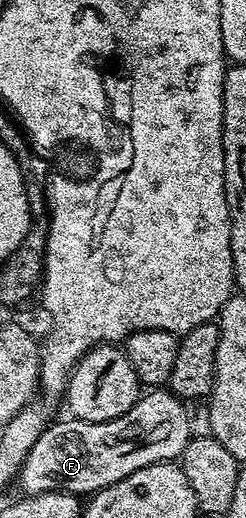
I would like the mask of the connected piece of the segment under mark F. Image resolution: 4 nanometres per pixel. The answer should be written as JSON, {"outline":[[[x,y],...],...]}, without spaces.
{"outline":[[[152,389],[141,394],[140,399],[122,417],[114,417],[105,423],[91,423],[75,417],[67,417],[61,423],[53,422],[42,437],[34,441],[26,461],[22,461],[18,484],[24,495],[37,495],[43,491],[65,491],[77,497],[91,497],[134,473],[155,463],[179,460],[188,440],[193,438],[192,423],[188,420],[185,400],[168,389]]]}

